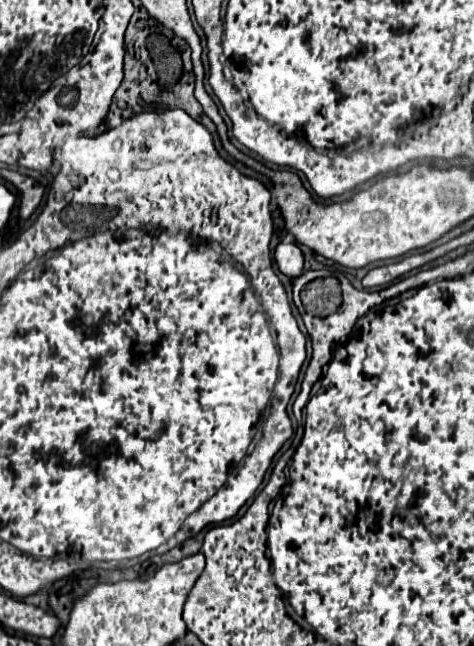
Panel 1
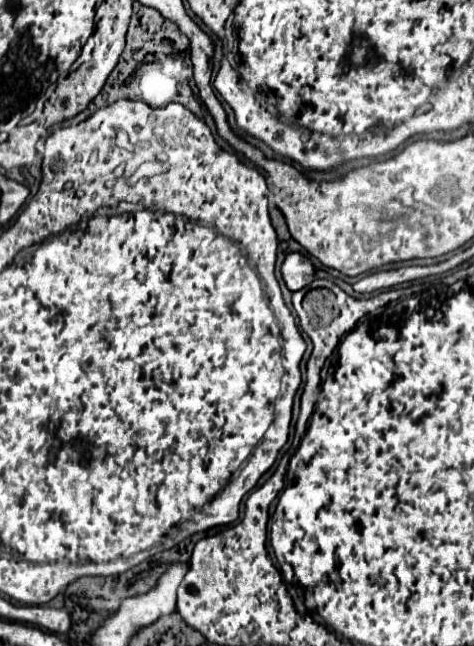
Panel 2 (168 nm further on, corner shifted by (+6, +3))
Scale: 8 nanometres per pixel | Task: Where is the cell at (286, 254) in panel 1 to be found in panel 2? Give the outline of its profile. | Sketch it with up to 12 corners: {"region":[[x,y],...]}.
{"region":[[289,253],[281,273],[291,291],[305,289],[315,279],[311,261]]}

